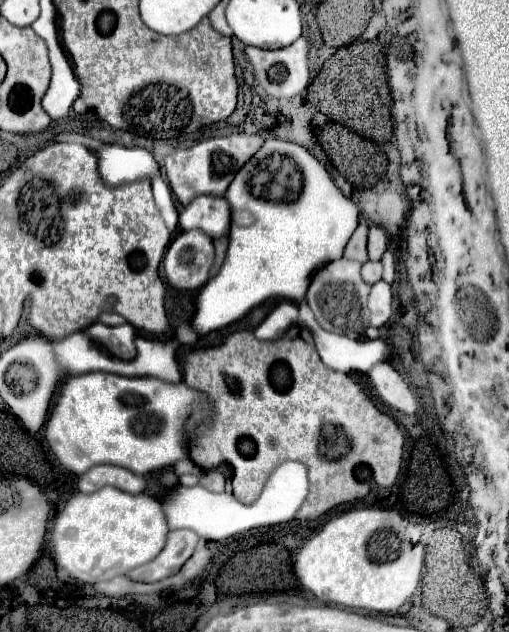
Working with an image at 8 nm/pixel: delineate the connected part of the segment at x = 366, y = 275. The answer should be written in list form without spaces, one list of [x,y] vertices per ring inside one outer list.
[[[371,260],[365,262],[363,264],[363,280],[369,284],[375,284],[377,280],[381,280],[381,270],[383,270],[381,262],[371,262]]]

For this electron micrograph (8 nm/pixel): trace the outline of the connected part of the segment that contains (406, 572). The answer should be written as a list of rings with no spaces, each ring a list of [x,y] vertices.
[[[355,508],[333,516],[321,528],[317,536],[313,536],[295,558],[295,574],[299,582],[313,592],[325,604],[337,604],[347,608],[365,608],[373,612],[393,612],[403,606],[421,582],[423,558],[425,550],[419,542],[421,530],[417,524],[411,524],[397,510],[381,510],[381,508]]]

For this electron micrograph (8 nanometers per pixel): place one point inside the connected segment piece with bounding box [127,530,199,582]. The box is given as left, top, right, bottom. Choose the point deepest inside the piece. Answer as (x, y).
(180, 544)

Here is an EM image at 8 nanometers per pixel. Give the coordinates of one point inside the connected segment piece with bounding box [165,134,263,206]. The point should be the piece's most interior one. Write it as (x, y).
(208, 168)

